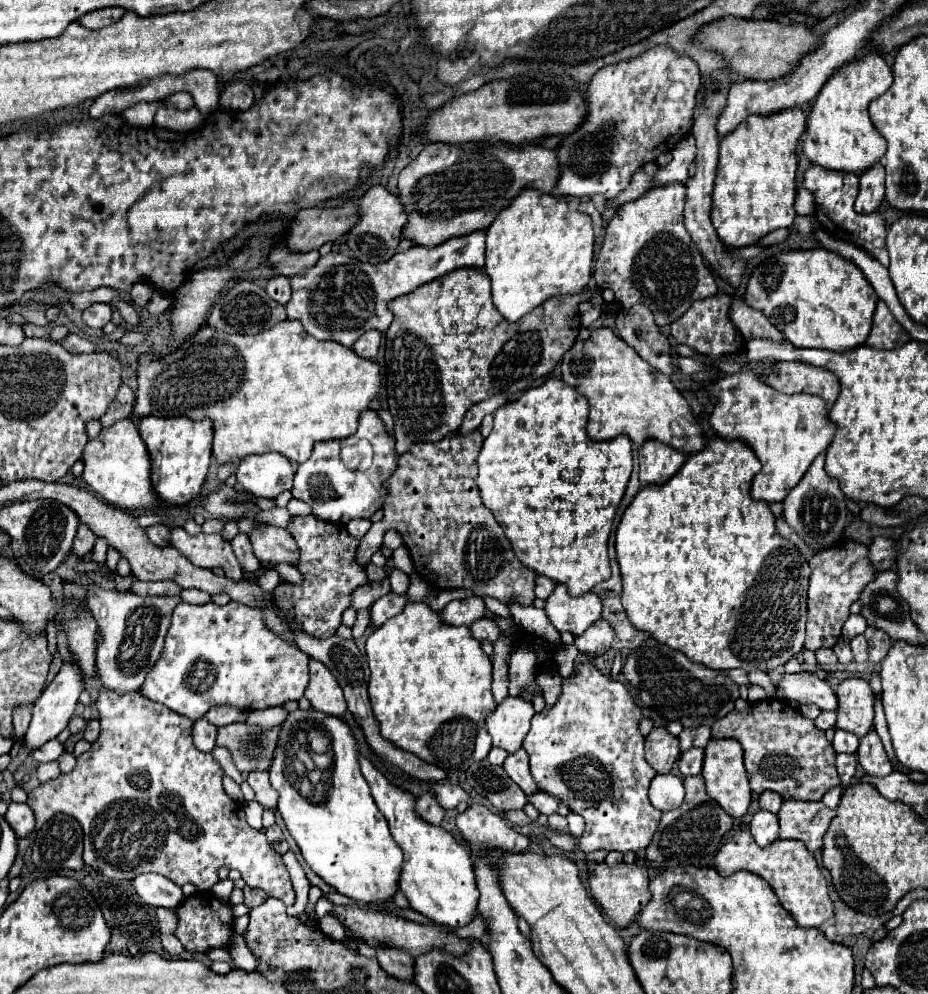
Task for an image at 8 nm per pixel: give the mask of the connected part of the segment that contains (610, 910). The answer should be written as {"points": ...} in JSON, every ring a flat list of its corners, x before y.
{"points":[[597,863,591,867,589,873,589,891,591,897,601,905,601,909,619,925,619,927,627,927,635,915,639,913,641,907,645,907,651,901,651,893,649,893,649,875,645,867,637,867,627,865,627,863,619,863,615,867,609,867,607,863]]}

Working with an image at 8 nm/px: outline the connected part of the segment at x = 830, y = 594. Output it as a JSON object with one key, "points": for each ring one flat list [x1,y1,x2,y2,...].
{"points":[[849,539,817,553,813,559,809,559,809,567,813,573,809,581,809,621,805,647,809,651,829,649,841,637,843,623,851,615,849,607,859,599,859,593,867,587,867,583,875,579,877,569,871,567,871,561,867,561,867,545]]}

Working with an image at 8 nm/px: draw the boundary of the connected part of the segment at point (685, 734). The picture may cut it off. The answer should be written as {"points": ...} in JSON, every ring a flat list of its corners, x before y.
{"points":[[697,727,697,729,683,729,679,735,679,747,681,751,687,751,691,747,705,747,709,743,709,727]]}

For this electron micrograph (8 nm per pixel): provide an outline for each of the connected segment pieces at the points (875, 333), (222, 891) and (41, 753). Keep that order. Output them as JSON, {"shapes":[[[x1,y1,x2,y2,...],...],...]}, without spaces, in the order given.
{"shapes":[[[879,301,873,315,873,327,871,327,871,333,867,335,865,345,875,347,875,349,895,349,895,347,905,345,907,341,911,341,911,337,895,321,885,301]],[[223,879,223,881,219,881,219,883,211,889,211,893,213,893,215,897,219,897,221,901,229,901,231,891,233,891,233,881,231,881,231,879]],[[51,739,51,741,47,741,41,749,37,749,37,751,33,753,33,757,35,757,39,763,45,763,45,761,57,761,59,755,61,755,63,751,65,751,63,743,59,743,57,739]]]}

